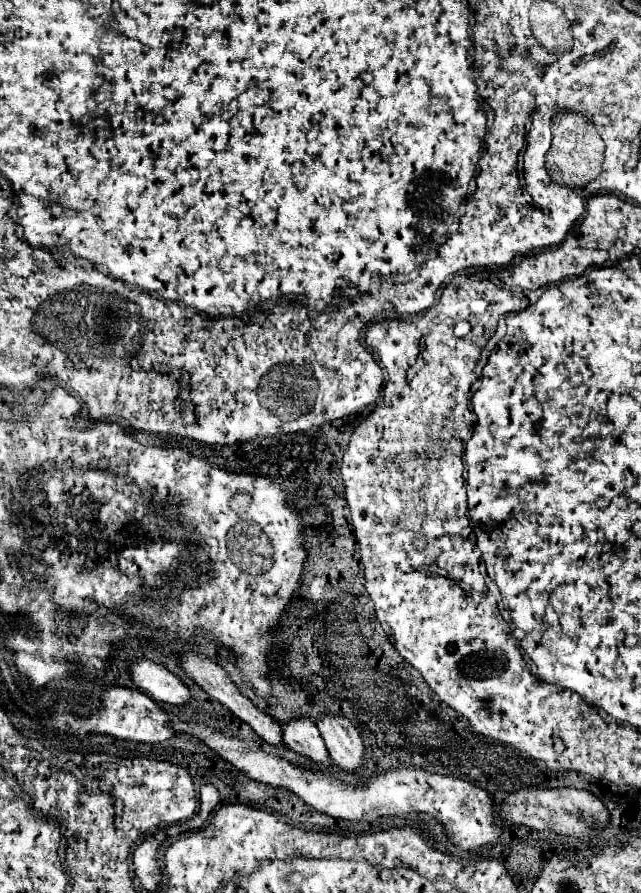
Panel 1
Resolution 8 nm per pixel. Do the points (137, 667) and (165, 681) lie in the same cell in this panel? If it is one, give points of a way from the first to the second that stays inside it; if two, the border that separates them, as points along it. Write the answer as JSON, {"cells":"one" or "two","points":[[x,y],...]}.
{"cells":"one","points":[[151,676]]}

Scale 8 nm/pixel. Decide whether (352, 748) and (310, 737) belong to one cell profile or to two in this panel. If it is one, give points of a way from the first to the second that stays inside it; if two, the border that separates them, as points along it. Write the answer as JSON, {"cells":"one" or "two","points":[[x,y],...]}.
{"cells":"two","points":[[316,723],[335,765]]}

